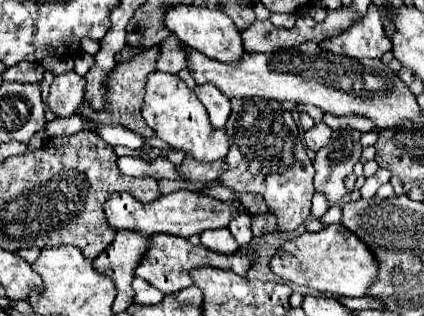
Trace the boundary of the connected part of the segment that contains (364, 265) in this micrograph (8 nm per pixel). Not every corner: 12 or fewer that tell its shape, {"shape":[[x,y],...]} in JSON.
{"shape":[[341,223],[271,259],[293,285],[363,297],[379,263]]}

